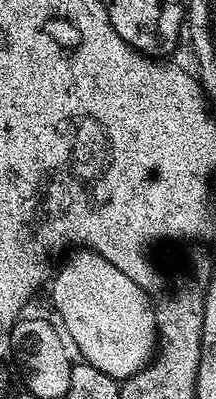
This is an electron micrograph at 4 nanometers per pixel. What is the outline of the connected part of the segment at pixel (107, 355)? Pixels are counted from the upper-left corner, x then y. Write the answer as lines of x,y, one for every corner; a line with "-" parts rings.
85,249
74,253
57,272
52,284
52,300
85,363
121,382
138,373
153,357
157,339
153,307
147,300
147,291
128,278
120,268
116,268
106,256
93,249

